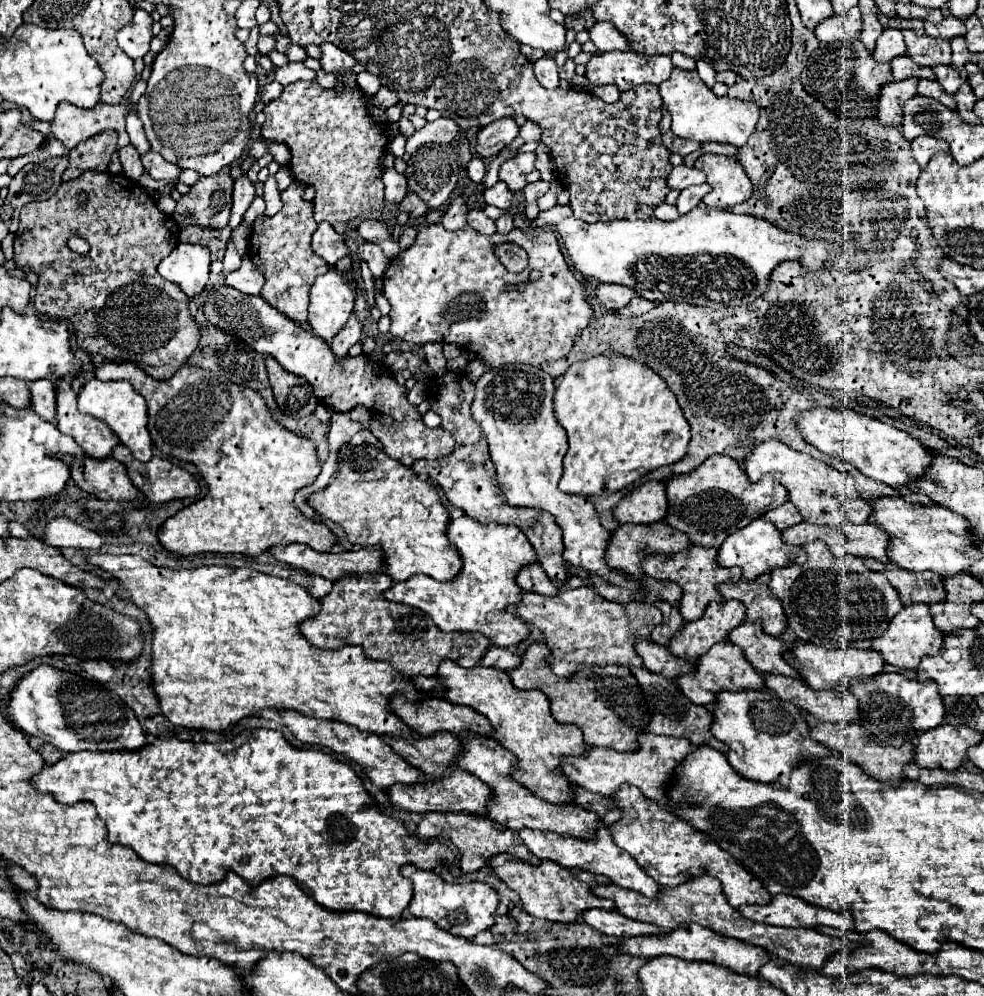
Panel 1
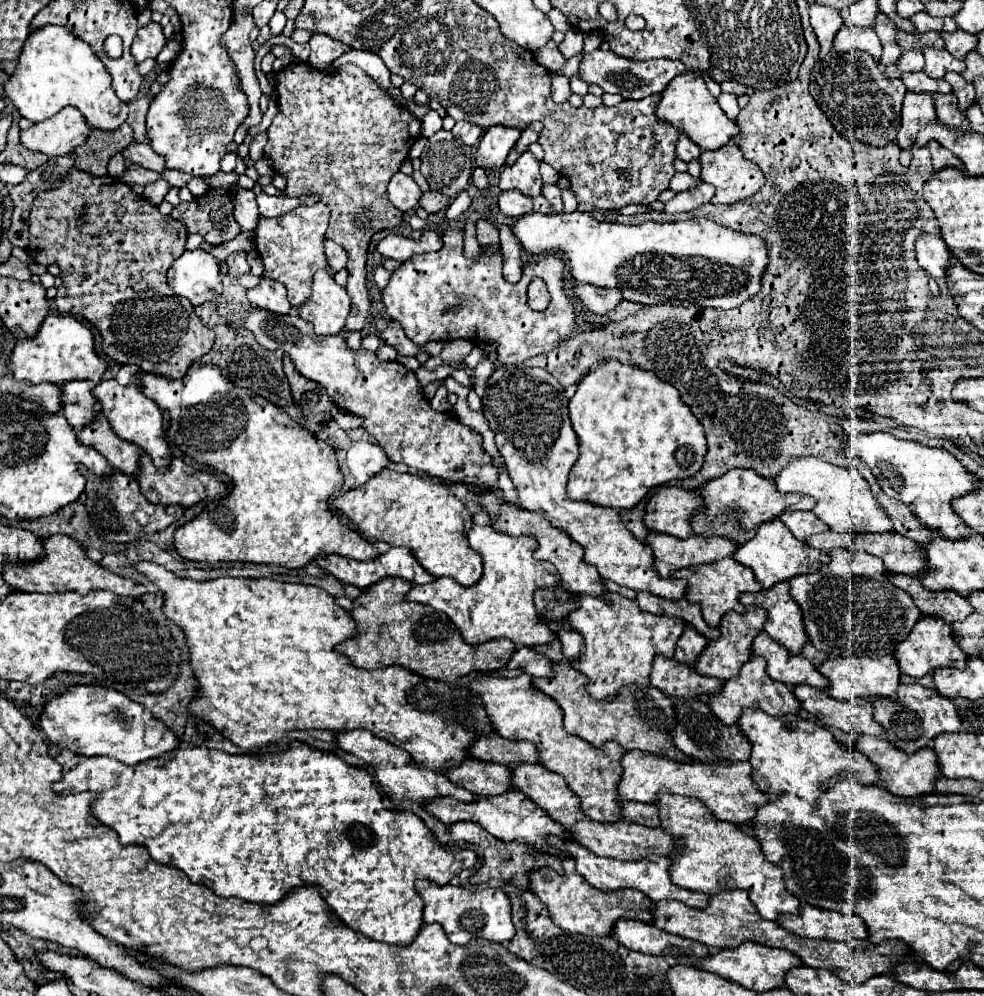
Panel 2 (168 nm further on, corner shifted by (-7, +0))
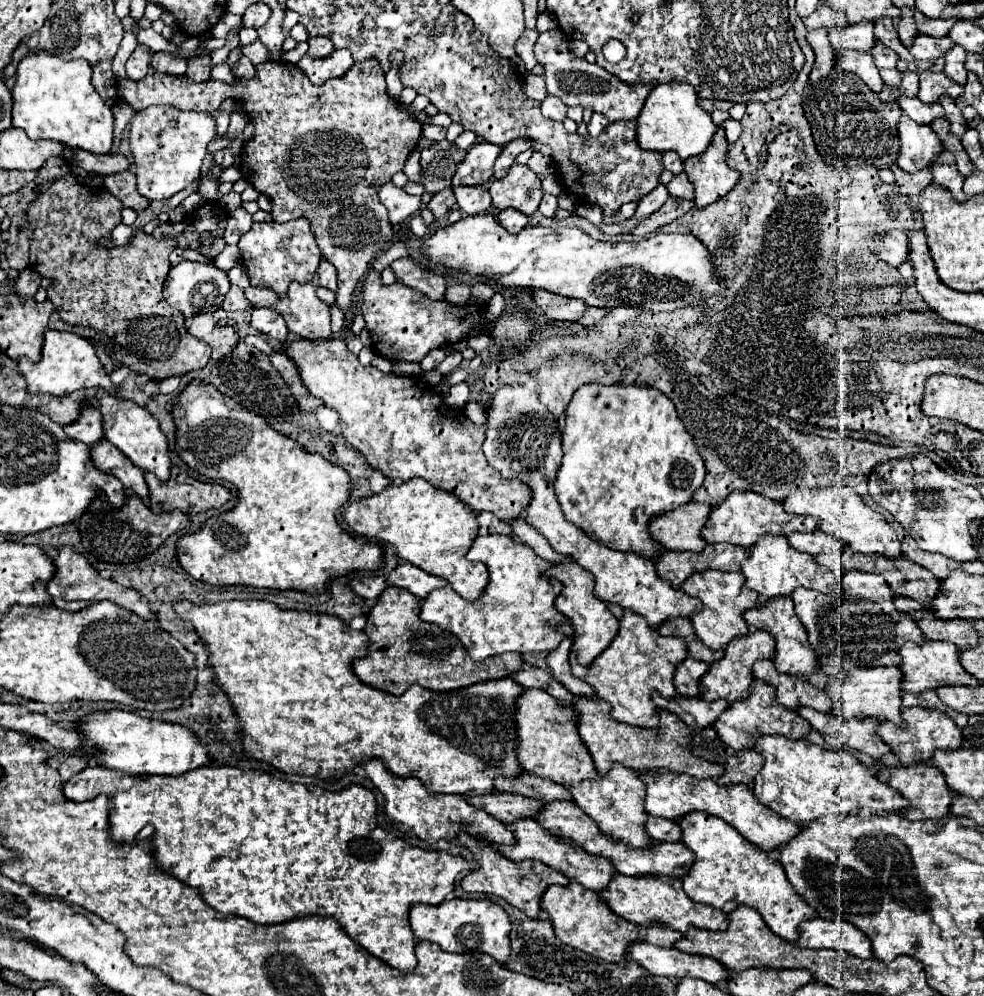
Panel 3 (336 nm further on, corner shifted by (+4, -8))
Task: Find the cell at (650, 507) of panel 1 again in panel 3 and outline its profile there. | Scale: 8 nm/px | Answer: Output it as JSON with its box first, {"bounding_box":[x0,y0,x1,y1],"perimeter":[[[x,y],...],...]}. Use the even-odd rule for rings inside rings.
{"bounding_box":[649,502,709,552],"perimeter":[[[687,502],[685,506],[663,512],[649,522],[651,538],[667,550],[701,552],[705,548],[701,528],[709,516],[709,510],[709,504]]]}

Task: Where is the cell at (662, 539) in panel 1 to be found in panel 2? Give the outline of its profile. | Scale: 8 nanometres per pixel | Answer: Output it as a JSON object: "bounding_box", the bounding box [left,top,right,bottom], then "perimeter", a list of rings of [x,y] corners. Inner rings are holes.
{"bounding_box":[646,532,738,578],"perimeter":[[[652,532],[646,544],[654,550],[654,566],[662,578],[670,578],[672,572],[680,568],[718,562],[732,556],[738,548],[738,544],[728,538],[692,536],[688,540],[680,540],[658,532]]]}

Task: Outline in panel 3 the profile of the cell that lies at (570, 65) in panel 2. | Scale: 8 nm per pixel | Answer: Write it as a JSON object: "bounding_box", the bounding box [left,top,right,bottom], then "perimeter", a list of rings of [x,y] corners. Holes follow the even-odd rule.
{"bounding_box":[523,74,547,100],"perimeter":[[[527,74],[523,80],[523,90],[529,98],[533,100],[543,100],[547,96],[545,90],[545,78],[543,76],[535,76],[535,74]]]}

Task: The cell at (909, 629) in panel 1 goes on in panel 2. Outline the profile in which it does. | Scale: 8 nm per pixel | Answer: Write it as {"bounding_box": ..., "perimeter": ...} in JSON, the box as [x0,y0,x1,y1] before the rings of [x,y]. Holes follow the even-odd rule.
{"bounding_box":[896,616,968,678],"perimeter":[[[928,616],[918,620],[918,624],[908,634],[908,638],[898,644],[896,658],[900,662],[902,672],[912,678],[922,678],[936,668],[960,668],[962,670],[962,668],[966,668],[966,662],[968,662],[968,656],[964,656],[964,652],[960,652],[956,640],[954,640],[950,624],[944,620],[932,620]]]}

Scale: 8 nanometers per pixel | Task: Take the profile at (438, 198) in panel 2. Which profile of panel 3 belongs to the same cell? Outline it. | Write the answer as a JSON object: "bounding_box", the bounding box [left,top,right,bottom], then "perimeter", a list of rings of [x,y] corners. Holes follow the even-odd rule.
{"bounding_box":[427,188,455,218],"perimeter":[[[445,188],[445,190],[437,192],[437,194],[431,198],[431,202],[427,204],[427,210],[431,210],[435,218],[439,218],[439,216],[445,216],[453,206],[455,206],[453,190],[451,190],[451,188]]]}

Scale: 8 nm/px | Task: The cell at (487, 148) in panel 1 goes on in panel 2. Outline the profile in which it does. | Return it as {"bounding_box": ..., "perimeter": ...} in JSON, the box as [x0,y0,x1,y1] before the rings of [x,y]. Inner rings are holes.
{"bounding_box":[474,128,520,170],"perimeter":[[[490,128],[486,130],[486,134],[482,136],[474,162],[476,168],[484,168],[484,170],[500,170],[506,162],[508,152],[512,150],[512,146],[516,144],[516,140],[520,138],[520,130],[516,128]]]}

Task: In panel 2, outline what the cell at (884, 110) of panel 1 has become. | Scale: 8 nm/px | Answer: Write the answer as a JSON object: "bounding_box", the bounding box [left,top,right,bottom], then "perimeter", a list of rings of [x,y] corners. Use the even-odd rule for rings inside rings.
{"bounding_box":[898,92,936,148],"perimeter":[[[908,92],[904,96],[904,108],[902,108],[902,124],[898,132],[898,146],[900,148],[912,148],[916,142],[916,136],[922,126],[936,122],[934,102],[930,94],[914,94]]]}

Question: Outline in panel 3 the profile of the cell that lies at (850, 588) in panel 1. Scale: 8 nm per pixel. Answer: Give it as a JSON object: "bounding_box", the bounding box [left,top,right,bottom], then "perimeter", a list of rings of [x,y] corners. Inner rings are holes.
{"bounding_box":[791,570,923,670],"perimeter":[[[845,570],[841,578],[841,588],[833,594],[821,594],[807,588],[797,588],[791,594],[795,602],[795,612],[809,634],[809,644],[821,666],[833,670],[853,670],[853,668],[873,668],[873,666],[899,666],[901,658],[897,650],[907,640],[923,642],[923,632],[917,628],[915,620],[905,612],[889,612],[889,600],[893,592],[885,584],[885,578],[875,572]]]}

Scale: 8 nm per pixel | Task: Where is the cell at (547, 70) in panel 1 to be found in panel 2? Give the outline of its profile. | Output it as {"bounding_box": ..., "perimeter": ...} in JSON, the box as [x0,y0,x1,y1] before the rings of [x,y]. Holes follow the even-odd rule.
{"bounding_box":[552,76,570,102],"perimeter":[[[554,76],[552,78],[552,100],[554,102],[568,102],[570,98],[570,82],[566,76]]]}

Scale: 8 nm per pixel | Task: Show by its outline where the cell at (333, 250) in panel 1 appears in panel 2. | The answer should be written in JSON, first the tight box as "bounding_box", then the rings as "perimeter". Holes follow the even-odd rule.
{"bounding_box":[326,240,346,272],"perimeter":[[[326,240],[326,256],[328,256],[328,264],[332,266],[334,272],[346,268],[346,252],[336,242]]]}

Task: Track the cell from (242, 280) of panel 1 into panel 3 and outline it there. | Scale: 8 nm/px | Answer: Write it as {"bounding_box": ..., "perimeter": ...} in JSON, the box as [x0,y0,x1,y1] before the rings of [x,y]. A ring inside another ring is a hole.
{"bounding_box":[251,308,289,342],"perimeter":[[[251,308],[251,326],[255,330],[259,330],[261,334],[269,334],[271,338],[285,342],[289,336],[287,324],[285,320],[281,320],[281,316],[277,312],[273,312],[271,308]]]}

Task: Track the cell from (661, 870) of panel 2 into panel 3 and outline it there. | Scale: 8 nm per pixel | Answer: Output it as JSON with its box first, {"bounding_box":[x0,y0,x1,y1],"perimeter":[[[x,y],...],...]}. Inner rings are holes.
{"bounding_box":[597,874,727,932],"perimeter":[[[615,874],[611,878],[611,882],[607,884],[607,888],[603,888],[597,894],[601,896],[601,900],[605,900],[605,904],[609,906],[611,912],[615,912],[617,916],[621,916],[629,922],[635,922],[635,924],[649,924],[649,922],[659,920],[679,932],[685,932],[689,924],[693,924],[697,928],[705,928],[705,930],[723,930],[727,926],[725,914],[713,906],[693,902],[683,892],[679,878],[675,878],[675,886],[673,886],[673,880],[669,880],[667,876],[621,876],[621,874]]]}

